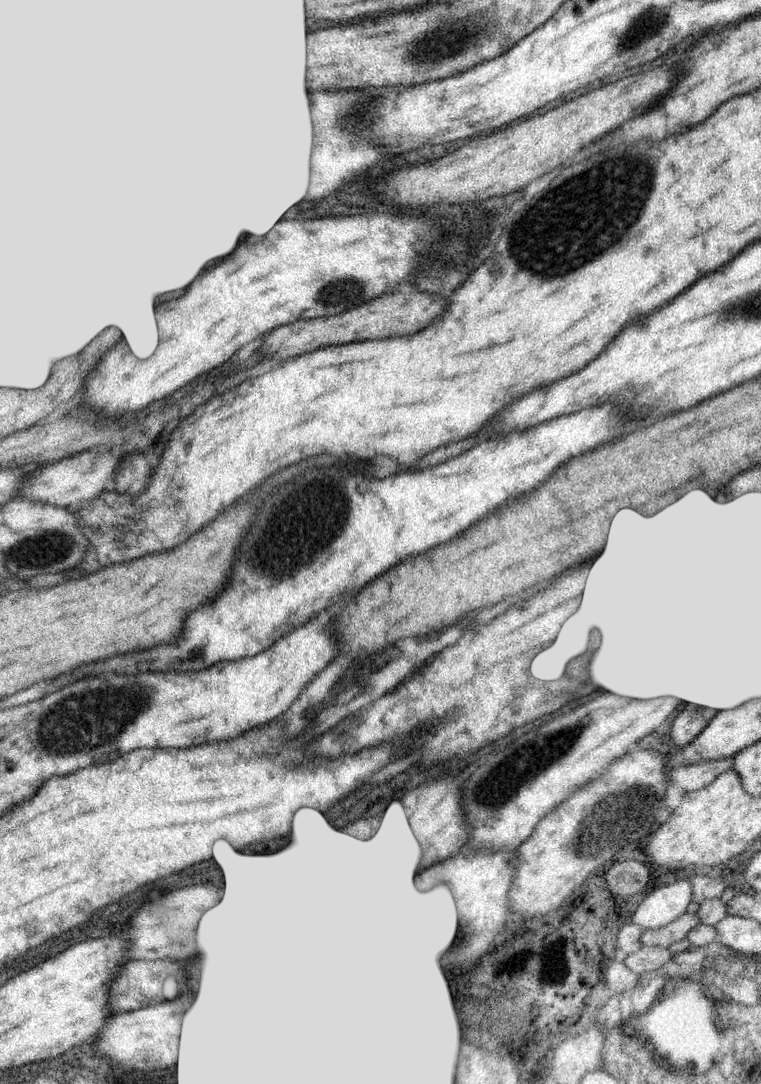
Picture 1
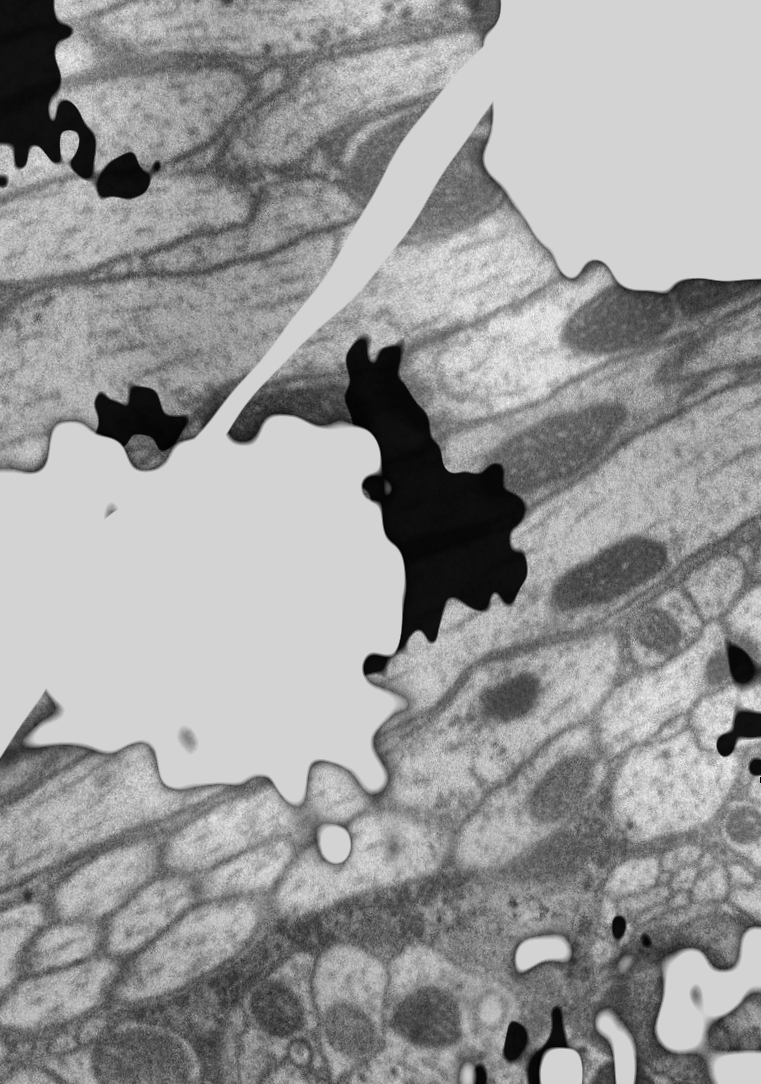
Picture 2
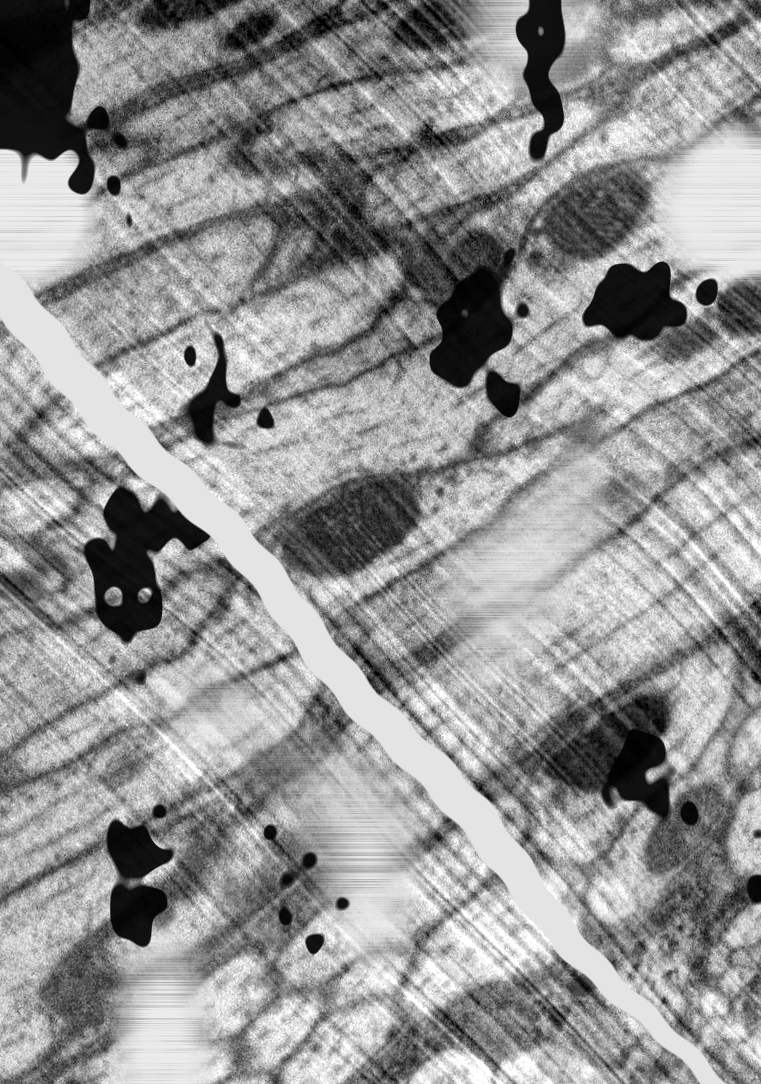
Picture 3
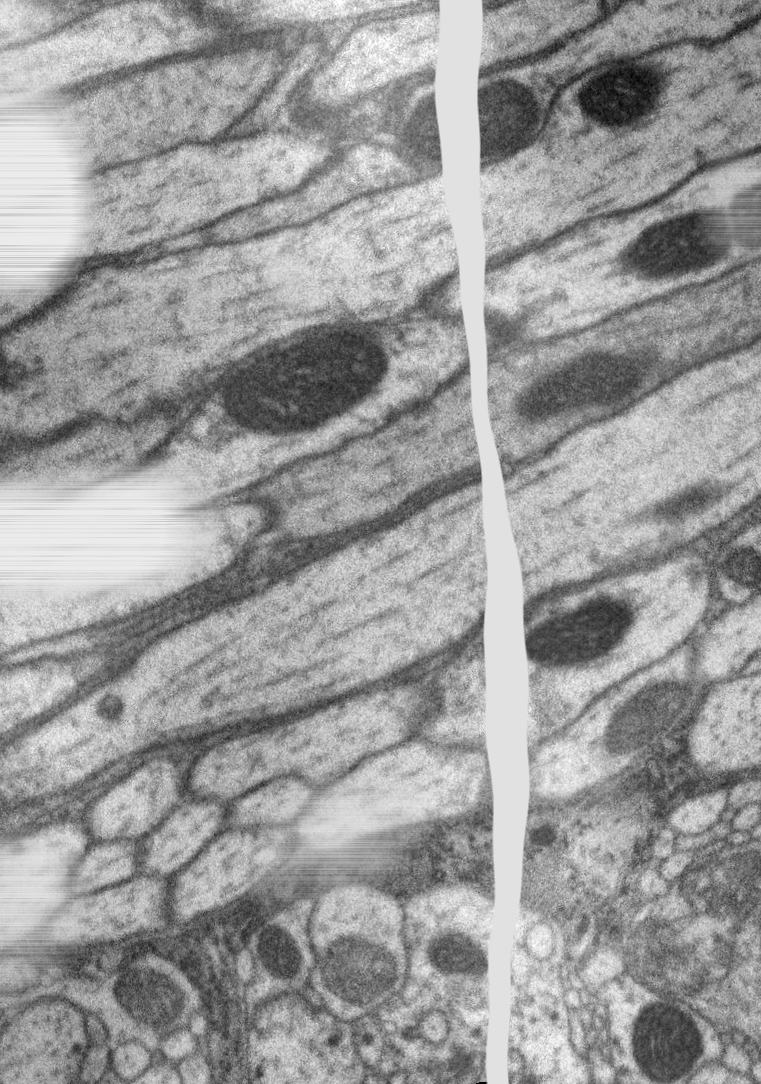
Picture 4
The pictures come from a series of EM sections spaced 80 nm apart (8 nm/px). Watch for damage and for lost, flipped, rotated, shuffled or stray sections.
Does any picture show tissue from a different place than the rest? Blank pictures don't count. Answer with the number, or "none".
none

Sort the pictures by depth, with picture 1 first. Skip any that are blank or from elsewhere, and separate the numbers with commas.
1, 3, 4, 2

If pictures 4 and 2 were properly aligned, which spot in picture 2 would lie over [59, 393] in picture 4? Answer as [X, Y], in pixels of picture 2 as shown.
[36, 412]

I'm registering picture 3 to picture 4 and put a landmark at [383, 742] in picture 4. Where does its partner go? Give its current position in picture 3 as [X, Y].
[449, 906]

